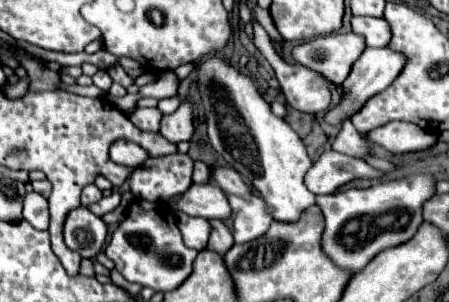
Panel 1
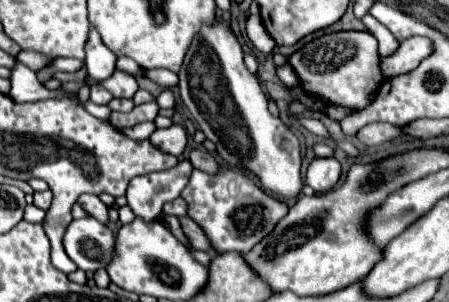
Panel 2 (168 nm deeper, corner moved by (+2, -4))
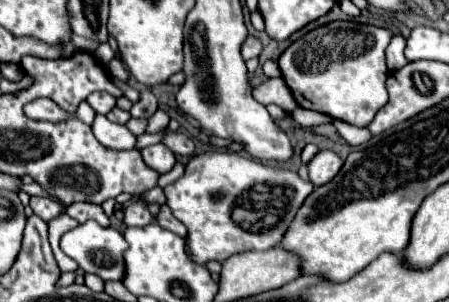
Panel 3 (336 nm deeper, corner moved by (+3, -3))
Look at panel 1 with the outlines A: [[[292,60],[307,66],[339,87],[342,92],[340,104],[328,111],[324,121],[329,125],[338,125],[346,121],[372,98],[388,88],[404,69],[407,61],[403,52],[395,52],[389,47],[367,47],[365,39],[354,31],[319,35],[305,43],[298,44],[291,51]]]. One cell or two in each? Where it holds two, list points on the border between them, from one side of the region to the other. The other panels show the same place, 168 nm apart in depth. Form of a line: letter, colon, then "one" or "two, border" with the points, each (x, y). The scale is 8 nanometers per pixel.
A: two, border (366, 46), (351, 65), (349, 74), (340, 88)

